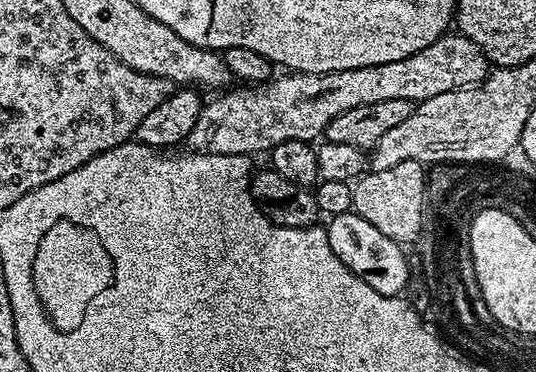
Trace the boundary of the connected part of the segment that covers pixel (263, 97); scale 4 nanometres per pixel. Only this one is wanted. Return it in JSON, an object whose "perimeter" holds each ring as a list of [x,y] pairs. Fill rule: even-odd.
{"perimeter":[[[447,33],[445,35],[441,35],[436,41],[432,41],[432,45],[428,45],[424,49],[420,49],[420,53],[412,53],[412,57],[404,57],[404,61],[388,61],[384,65],[368,65],[364,69],[344,69],[343,71],[337,71],[336,73],[324,73],[323,75],[303,75],[301,73],[282,73],[286,75],[282,75],[279,77],[271,78],[269,83],[263,83],[261,85],[250,85],[247,86],[245,89],[238,89],[242,91],[234,91],[235,89],[227,90],[225,93],[219,94],[222,95],[219,99],[214,99],[205,104],[202,108],[202,112],[200,113],[200,117],[196,121],[196,125],[192,129],[192,133],[189,137],[187,137],[185,146],[189,148],[191,152],[194,153],[205,153],[207,155],[249,155],[251,157],[257,156],[257,151],[262,151],[262,153],[268,153],[271,151],[273,147],[276,145],[280,145],[280,141],[314,141],[314,138],[321,136],[323,132],[326,130],[326,126],[328,125],[328,121],[332,121],[332,117],[340,117],[340,113],[348,113],[348,109],[356,109],[356,105],[376,105],[376,101],[396,101],[397,99],[409,99],[411,101],[421,101],[423,99],[427,99],[428,97],[436,97],[436,93],[448,93],[449,91],[455,91],[457,87],[473,87],[476,83],[482,83],[485,81],[487,75],[490,74],[492,70],[492,64],[486,60],[484,57],[484,53],[478,46],[476,46],[472,41],[468,41],[468,37],[464,37],[463,35],[457,33]]]}

